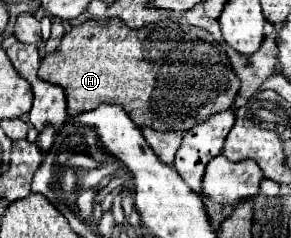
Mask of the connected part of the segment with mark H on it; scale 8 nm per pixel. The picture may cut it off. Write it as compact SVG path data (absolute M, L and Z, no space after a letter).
M120 18L86 20L74 26L58 50L42 58L38 76L64 88L68 114L110 102L120 104L138 128L150 126L160 132L186 132L200 118L232 108L240 90L226 52L206 30L182 24L134 30Z

